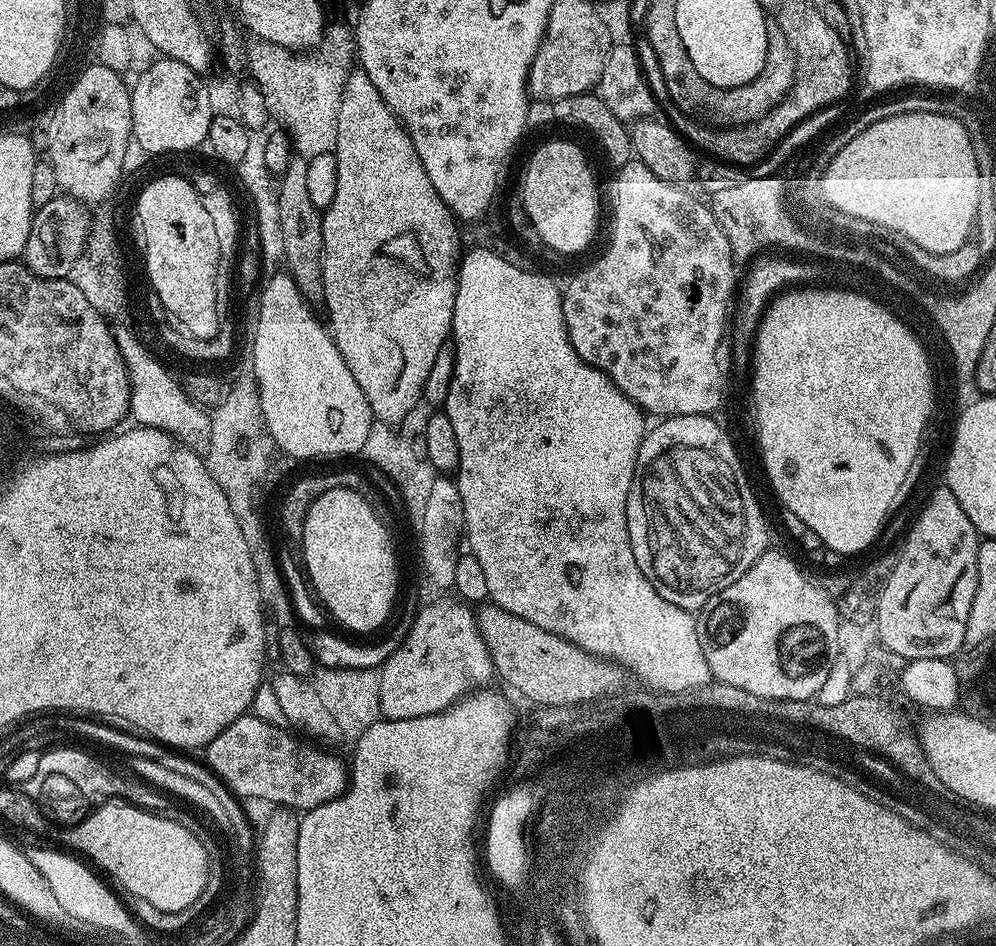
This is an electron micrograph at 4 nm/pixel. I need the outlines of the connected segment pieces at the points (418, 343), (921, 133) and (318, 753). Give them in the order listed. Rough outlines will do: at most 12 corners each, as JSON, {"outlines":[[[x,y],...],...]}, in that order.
{"outlines":[[[353,67],[326,324],[399,425],[449,343],[458,221]],[[960,120],[874,122],[821,199],[922,250],[969,243],[979,168]],[[250,712],[204,750],[246,800],[305,812],[350,772],[323,747]]]}

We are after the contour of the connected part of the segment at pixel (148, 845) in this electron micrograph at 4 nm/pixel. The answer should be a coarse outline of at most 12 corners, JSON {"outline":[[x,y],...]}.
{"outline":[[137,805],[65,827],[69,849],[160,914],[210,865],[199,835]]}

